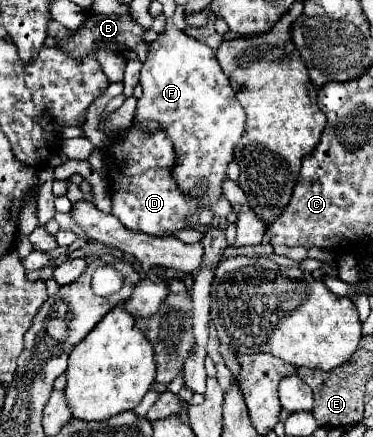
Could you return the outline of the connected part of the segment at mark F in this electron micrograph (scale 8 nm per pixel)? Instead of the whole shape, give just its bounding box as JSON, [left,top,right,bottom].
[135,19,245,227]

